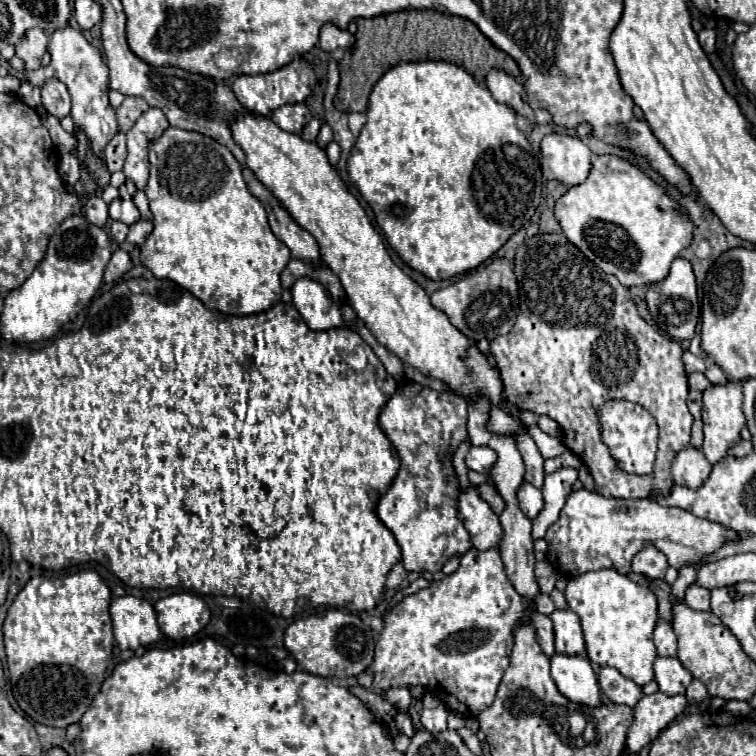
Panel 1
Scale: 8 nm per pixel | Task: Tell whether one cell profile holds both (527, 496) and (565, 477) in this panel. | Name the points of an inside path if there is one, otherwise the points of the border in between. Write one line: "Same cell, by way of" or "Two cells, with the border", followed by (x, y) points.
Two cells, with the border (531, 520), (534, 520), (538, 516), (538, 513), (540, 513), (540, 511), (542, 511), (542, 509), (544, 508), (544, 498), (541, 489)

